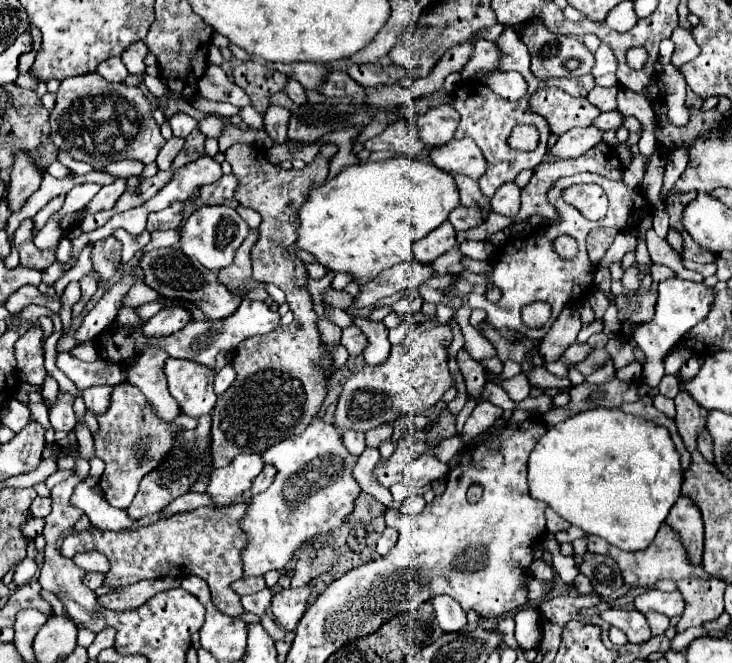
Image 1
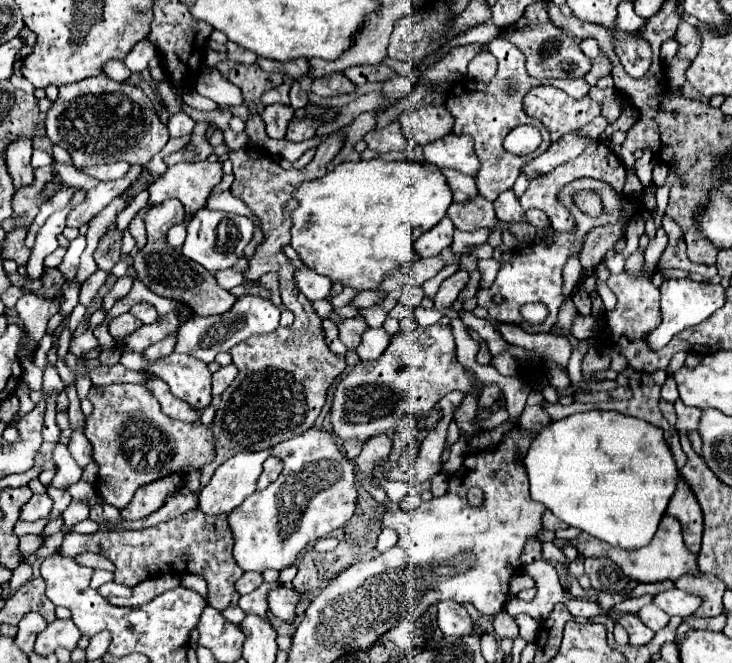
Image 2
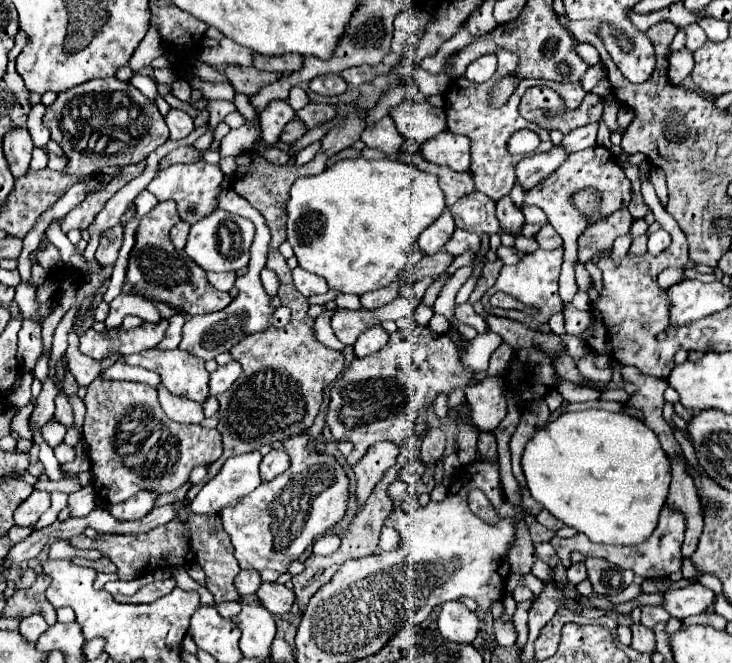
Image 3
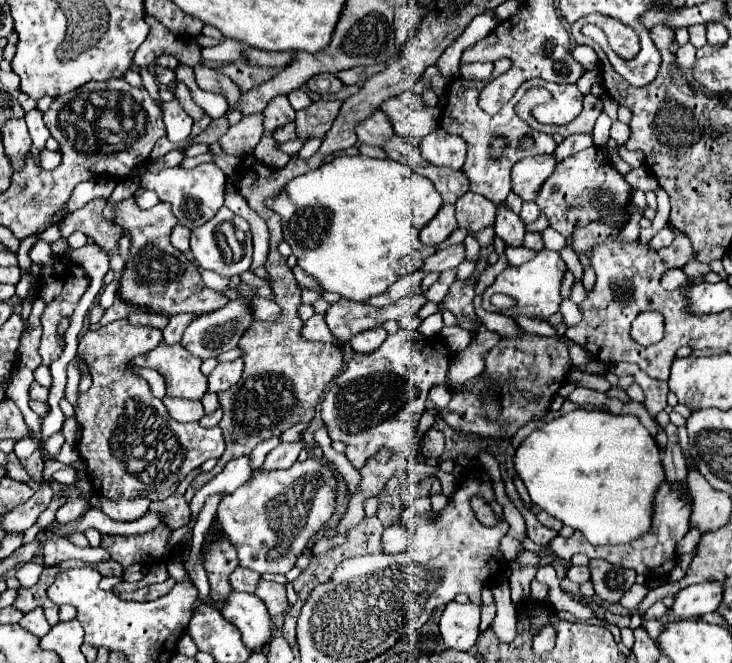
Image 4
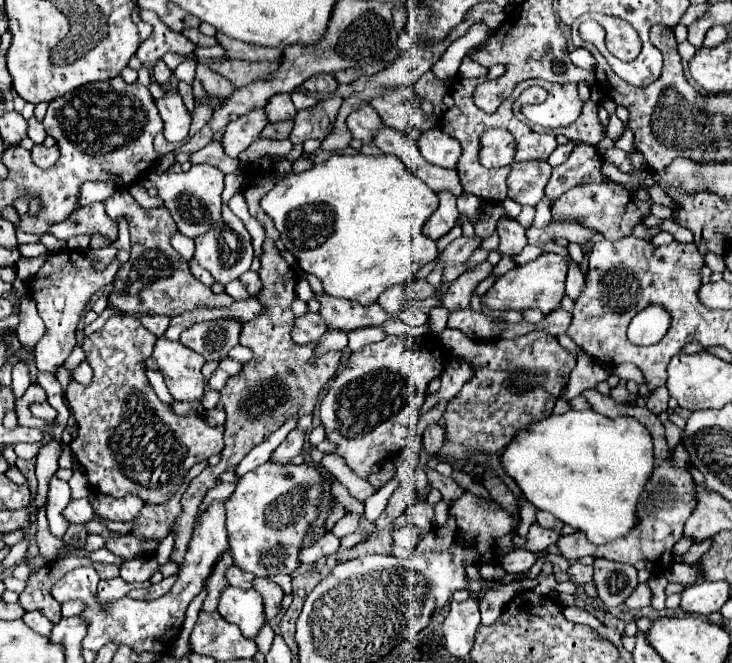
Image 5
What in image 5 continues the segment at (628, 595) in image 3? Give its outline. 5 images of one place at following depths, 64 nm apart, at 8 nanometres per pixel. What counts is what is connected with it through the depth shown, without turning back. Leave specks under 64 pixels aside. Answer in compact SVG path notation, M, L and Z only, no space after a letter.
M644 582L644 584L638 584L638 588L628 596L626 606L632 610L640 610L640 608L650 606L650 602L652 602L652 592L650 592L648 584Z

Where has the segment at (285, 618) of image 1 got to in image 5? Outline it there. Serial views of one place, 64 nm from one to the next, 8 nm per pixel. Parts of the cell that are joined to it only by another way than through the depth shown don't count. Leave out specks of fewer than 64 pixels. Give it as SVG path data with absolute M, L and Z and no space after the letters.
M256 578L254 580L254 590L262 596L264 600L264 614L268 620L272 620L280 612L280 602L282 602L282 588L268 580L268 578Z

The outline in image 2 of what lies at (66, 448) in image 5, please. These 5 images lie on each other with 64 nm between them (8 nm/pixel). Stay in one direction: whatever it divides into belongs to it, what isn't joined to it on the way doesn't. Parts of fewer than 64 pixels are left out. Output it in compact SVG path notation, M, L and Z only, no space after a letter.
M57 444L53 451L53 459L56 466L58 467L58 472L52 480L52 484L56 488L62 488L72 484L72 482L78 482L80 480L80 474L82 474L82 468L76 464L70 452L65 445Z

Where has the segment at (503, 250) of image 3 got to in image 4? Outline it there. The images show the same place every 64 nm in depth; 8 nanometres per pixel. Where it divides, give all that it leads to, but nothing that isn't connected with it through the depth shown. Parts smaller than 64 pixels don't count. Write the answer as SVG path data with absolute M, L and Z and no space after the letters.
M522 246L522 248L506 248L506 258L512 266L518 266L518 264L526 264L528 260L532 260L532 256L536 256L534 250Z

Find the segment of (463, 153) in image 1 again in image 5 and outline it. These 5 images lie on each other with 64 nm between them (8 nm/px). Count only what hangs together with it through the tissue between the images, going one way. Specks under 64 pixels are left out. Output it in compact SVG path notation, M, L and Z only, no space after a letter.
M430 128L416 140L424 160L442 168L456 168L456 162L462 154L460 144L456 142L458 140L452 140L440 128Z

